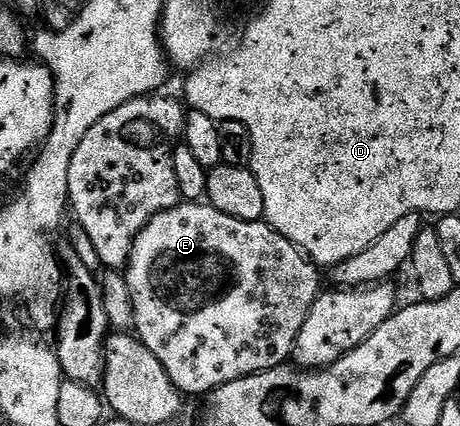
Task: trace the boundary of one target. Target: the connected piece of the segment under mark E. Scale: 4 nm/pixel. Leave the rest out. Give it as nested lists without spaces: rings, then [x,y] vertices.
[[[182,200],[170,210],[152,216],[152,220],[148,220],[148,224],[138,233],[132,244],[130,258],[124,267],[125,274],[126,294],[132,300],[134,309],[133,333],[146,345],[148,352],[152,352],[156,360],[160,360],[160,364],[164,366],[164,372],[168,372],[168,380],[183,396],[189,396],[189,394],[206,396],[218,386],[228,384],[232,380],[240,380],[244,376],[252,376],[256,372],[264,372],[289,363],[294,353],[296,336],[300,336],[300,328],[304,328],[304,320],[308,320],[308,312],[320,293],[319,267],[315,266],[297,246],[292,245],[284,236],[280,236],[280,232],[267,226],[265,221],[245,222],[236,220],[232,216],[224,216],[224,212],[212,208],[205,201]]]

